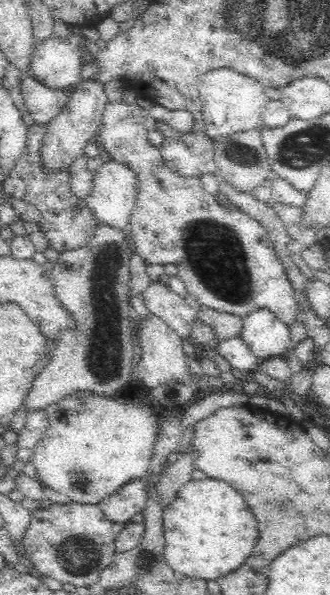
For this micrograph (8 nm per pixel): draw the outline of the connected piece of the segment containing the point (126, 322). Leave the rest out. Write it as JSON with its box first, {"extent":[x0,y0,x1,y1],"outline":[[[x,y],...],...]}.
{"extent":[25,227,136,410],"outline":[[[107,227],[96,228],[95,234],[83,246],[59,253],[57,262],[52,266],[50,283],[55,301],[69,322],[55,334],[55,346],[49,364],[36,376],[33,389],[25,400],[28,410],[46,409],[62,397],[76,392],[92,392],[109,397],[132,383],[136,339],[134,313],[130,305],[130,258],[122,239],[122,231]]]}

